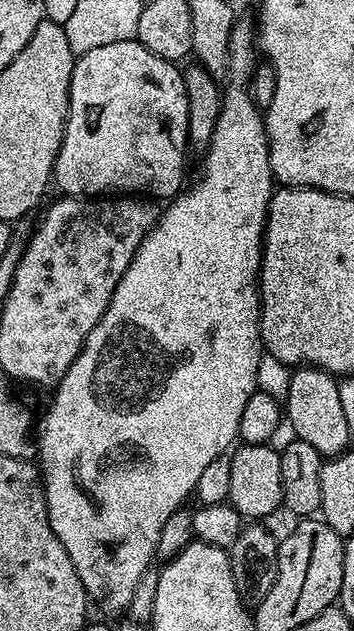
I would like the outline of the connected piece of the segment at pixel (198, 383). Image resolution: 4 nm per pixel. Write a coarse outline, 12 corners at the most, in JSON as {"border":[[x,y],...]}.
{"border":[[256,27],[36,427],[118,615],[235,446],[276,190]]}

